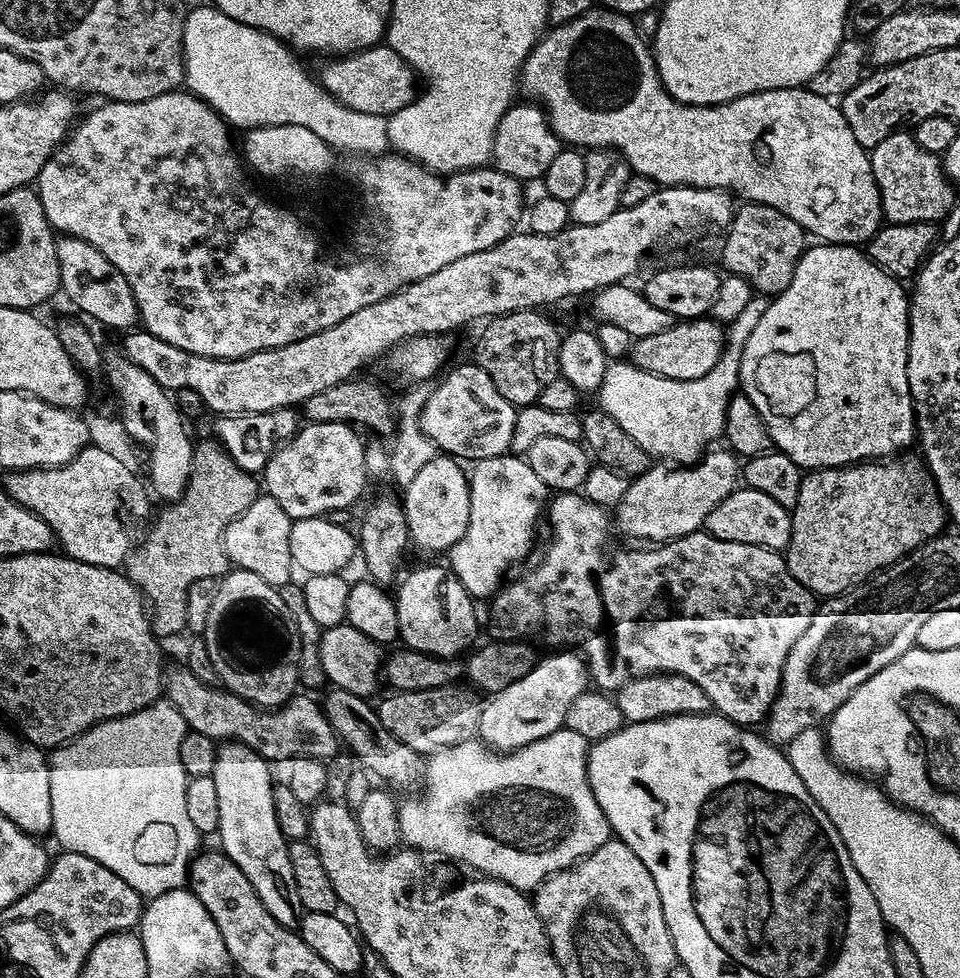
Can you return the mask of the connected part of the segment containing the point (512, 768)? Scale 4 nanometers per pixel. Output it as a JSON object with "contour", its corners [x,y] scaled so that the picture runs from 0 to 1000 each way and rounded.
{"contour":[[[583,744],[577,751],[569,751],[560,759],[552,759],[544,763],[538,769],[524,771],[513,768],[499,756],[486,757],[480,761],[474,761],[468,765],[459,765],[445,774],[444,805],[439,812],[430,813],[430,818],[425,818],[416,823],[417,828],[417,854],[420,862],[426,867],[432,867],[443,873],[455,871],[467,879],[484,879],[492,888],[497,888],[499,895],[504,898],[522,900],[531,906],[543,910],[557,910],[570,896],[576,896],[584,892],[586,888],[593,888],[607,875],[614,875],[623,865],[627,865],[635,857],[635,848],[631,832],[627,832],[627,824],[623,824],[623,816],[619,816],[617,805],[613,799],[613,766],[615,758],[606,755],[606,751],[598,751],[598,746]]]}

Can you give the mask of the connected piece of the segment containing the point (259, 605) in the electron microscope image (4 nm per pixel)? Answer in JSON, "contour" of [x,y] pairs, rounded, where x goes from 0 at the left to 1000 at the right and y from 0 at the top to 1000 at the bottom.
{"contour":[[[247,580],[229,590],[210,653],[228,691],[228,698],[244,711],[276,726],[291,724],[309,711],[314,698],[313,645],[298,616],[294,616],[292,602],[277,595],[277,591],[269,591],[269,587],[260,587],[260,583]]]}

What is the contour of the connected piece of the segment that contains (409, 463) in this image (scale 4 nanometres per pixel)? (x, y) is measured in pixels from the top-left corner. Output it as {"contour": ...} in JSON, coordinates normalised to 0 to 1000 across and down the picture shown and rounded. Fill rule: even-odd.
{"contour":[[[452,387],[442,388],[435,393],[428,394],[413,413],[414,437],[408,452],[410,456],[404,461],[394,452],[384,451],[380,455],[379,467],[381,468],[381,479],[384,490],[404,491],[408,489],[409,493],[417,499],[422,499],[431,491],[440,478],[451,470],[456,464],[456,459],[449,449],[439,439],[438,425],[444,415],[445,408],[452,399],[455,398],[457,390]]]}

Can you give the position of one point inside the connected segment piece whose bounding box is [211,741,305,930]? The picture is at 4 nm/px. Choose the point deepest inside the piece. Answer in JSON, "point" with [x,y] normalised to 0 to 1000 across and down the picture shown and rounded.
{"point":[260,854]}

